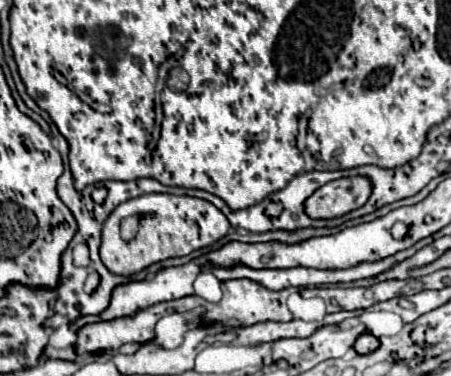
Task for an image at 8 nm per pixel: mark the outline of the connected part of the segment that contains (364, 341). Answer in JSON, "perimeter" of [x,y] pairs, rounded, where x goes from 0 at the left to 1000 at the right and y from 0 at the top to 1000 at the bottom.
{"perimeter":[[[803,888],[803,894],[794,894],[794,904],[789,904],[789,915],[785,915],[785,926],[789,926],[794,941],[820,941],[820,936],[829,936],[838,920],[843,920],[843,910],[838,910],[838,899],[825,894],[825,888]]]}

